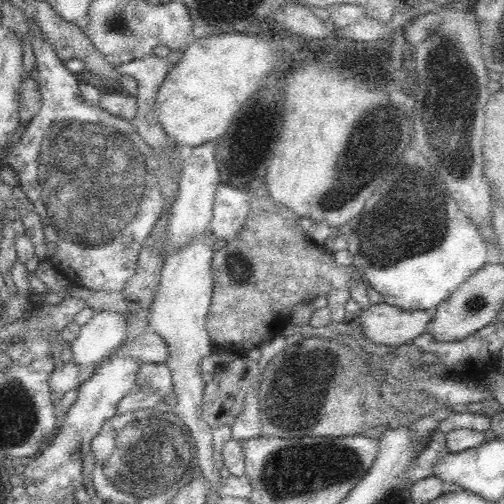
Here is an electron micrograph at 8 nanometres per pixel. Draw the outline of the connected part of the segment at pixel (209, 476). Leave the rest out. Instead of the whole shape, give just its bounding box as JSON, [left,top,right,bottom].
[147,234,225,484]

